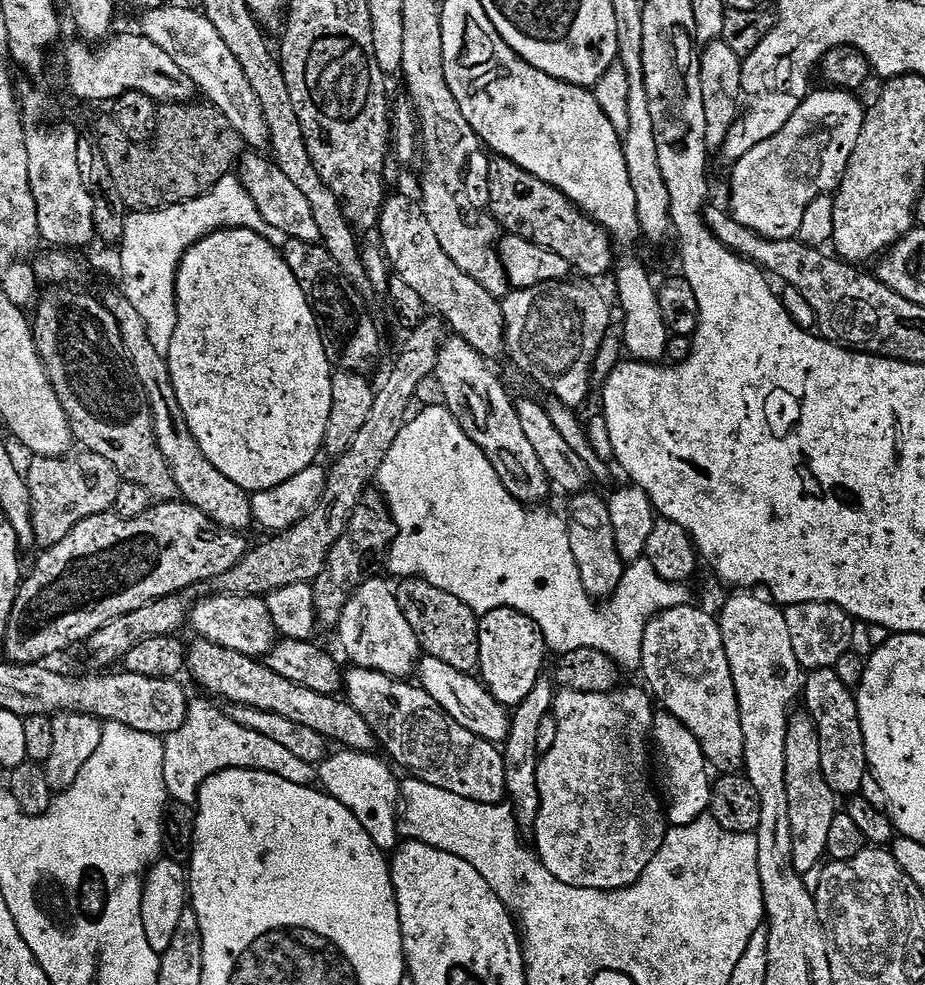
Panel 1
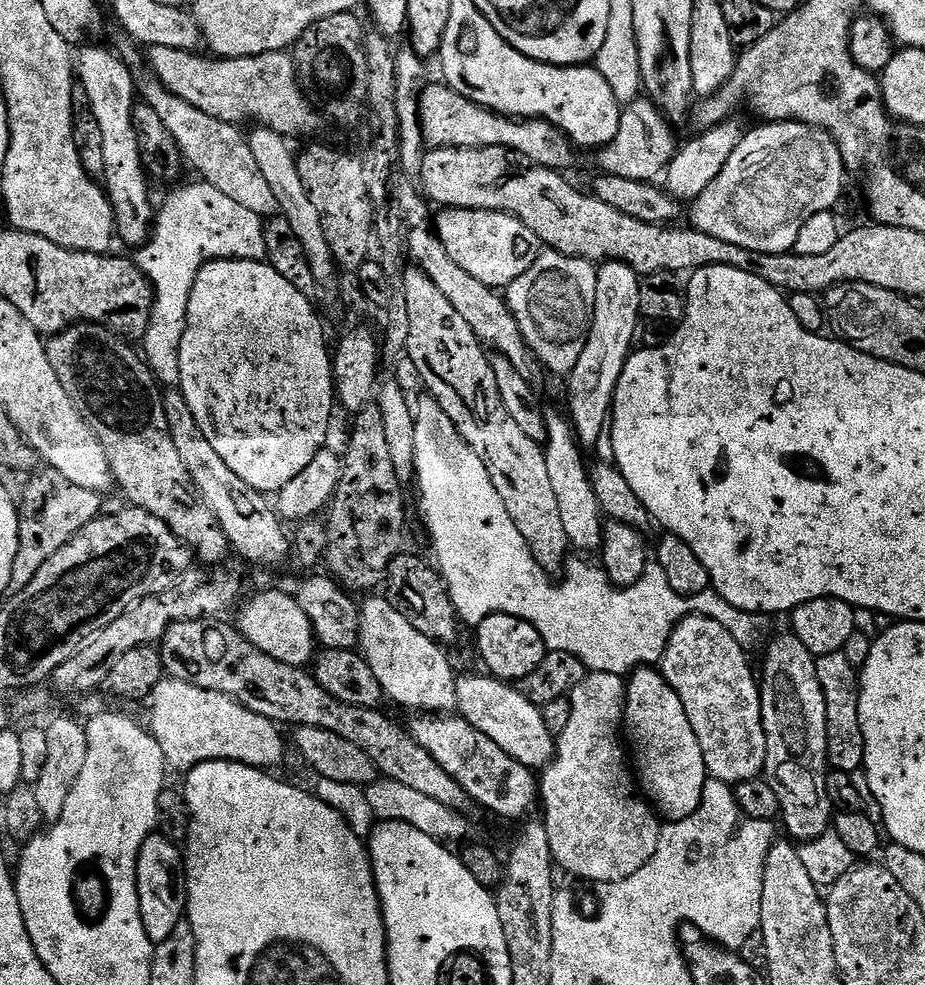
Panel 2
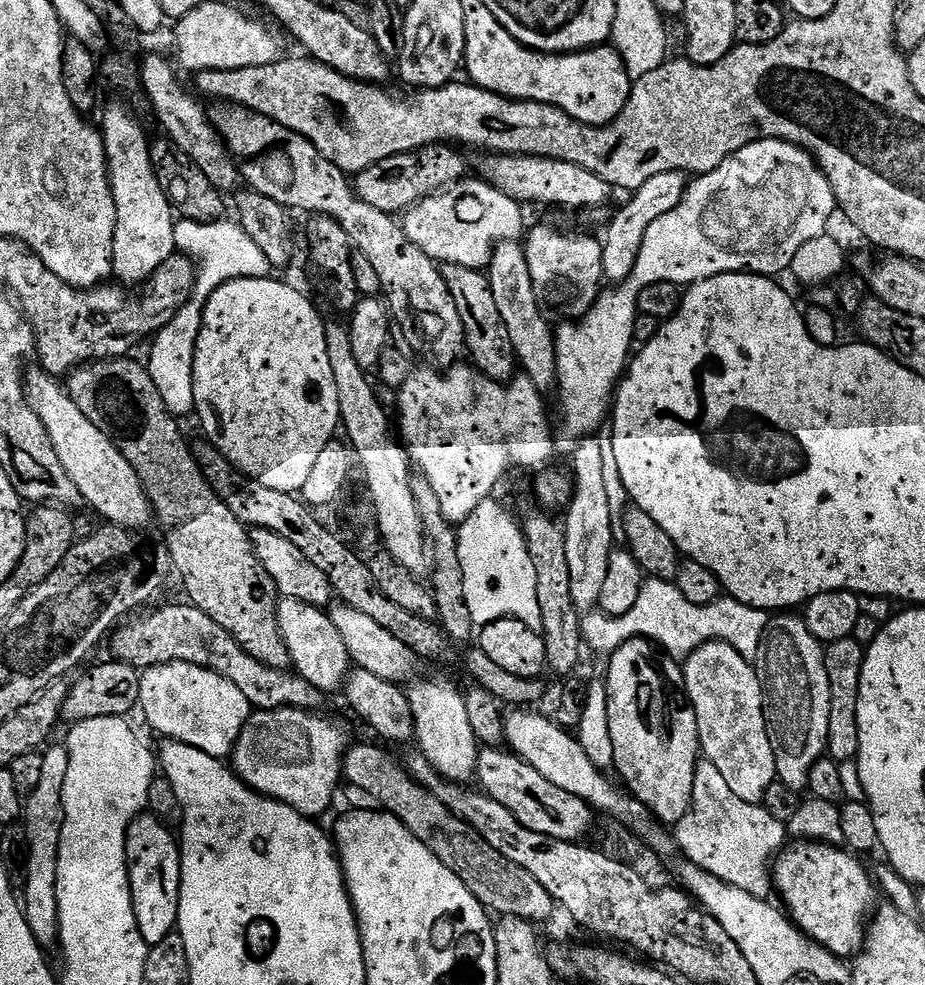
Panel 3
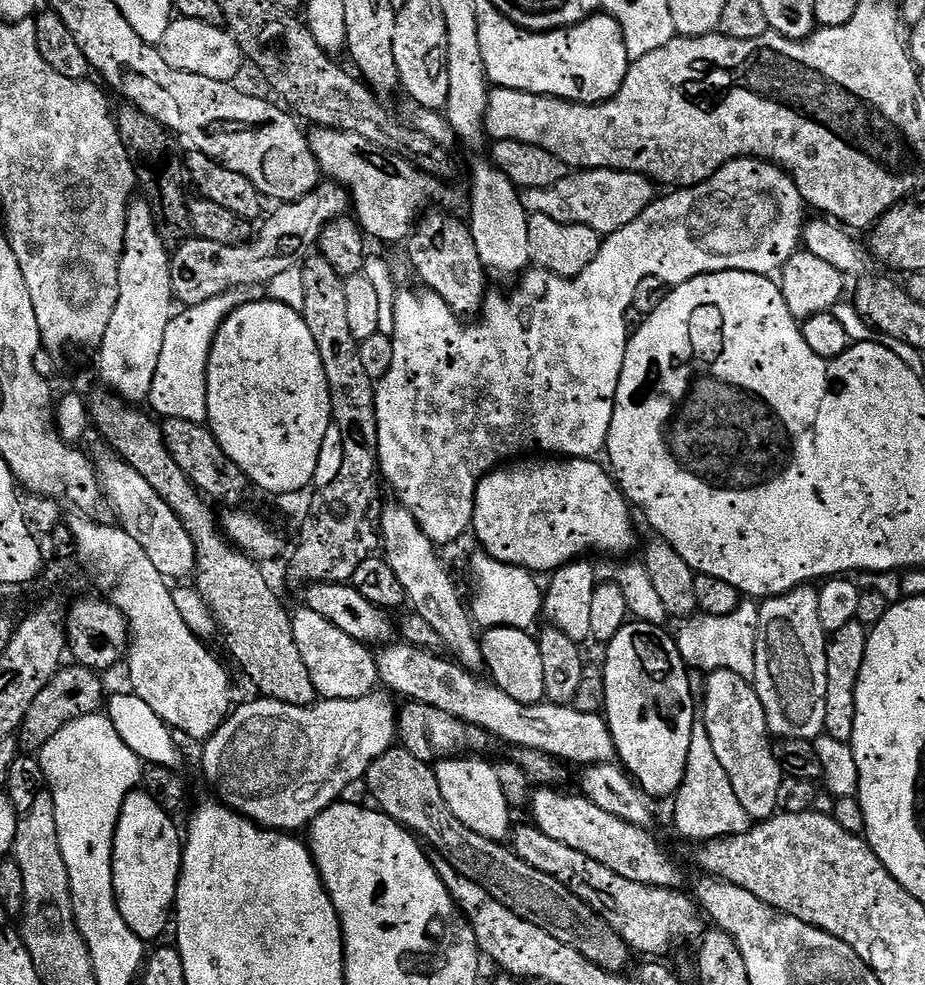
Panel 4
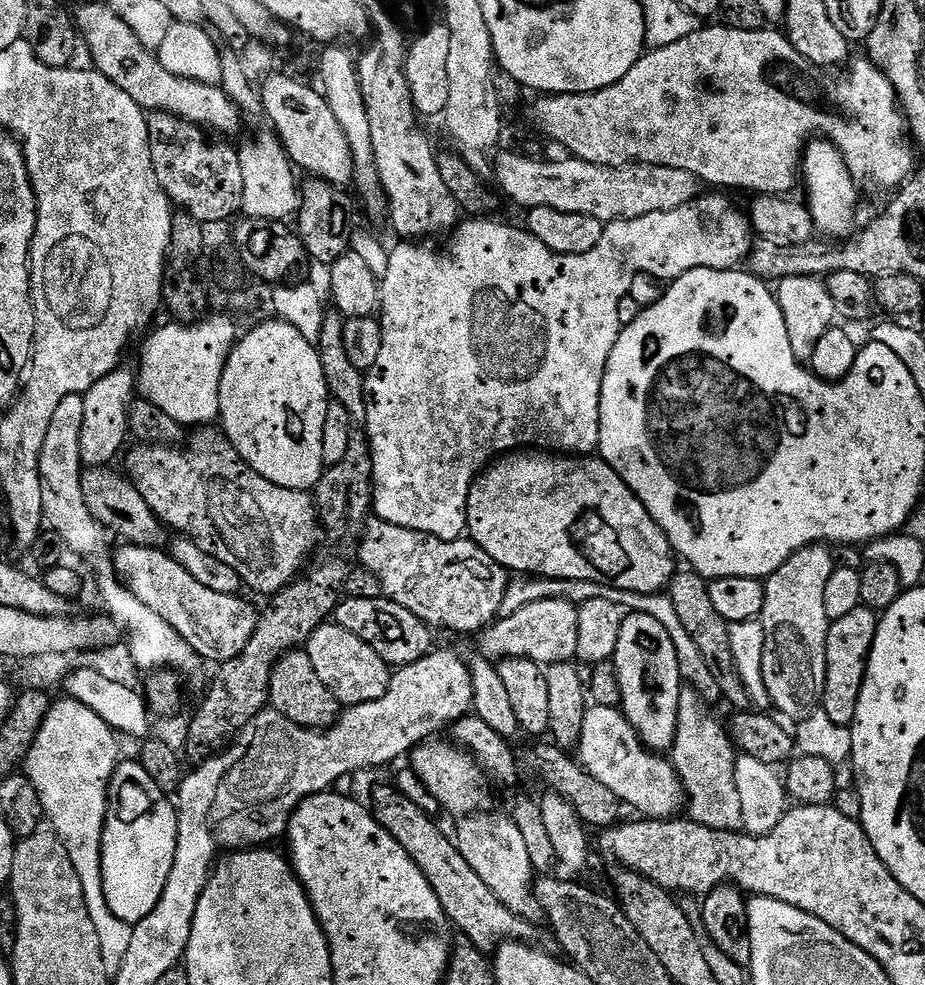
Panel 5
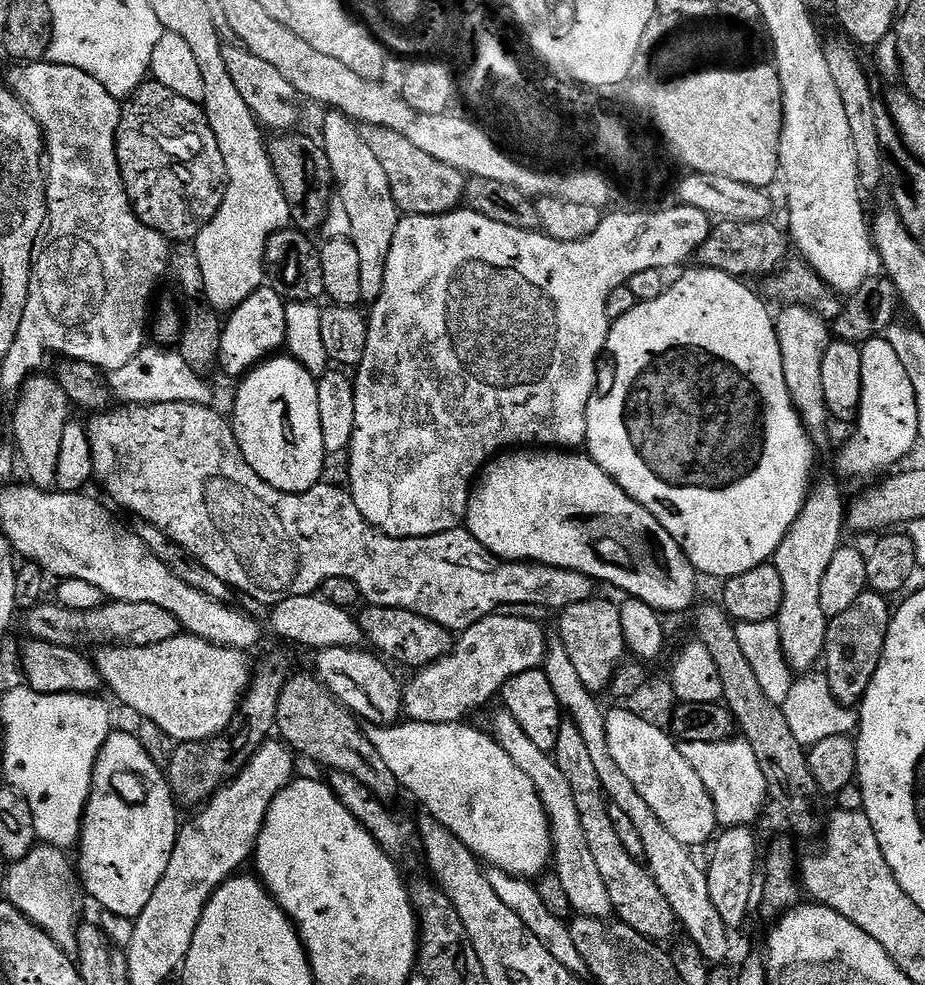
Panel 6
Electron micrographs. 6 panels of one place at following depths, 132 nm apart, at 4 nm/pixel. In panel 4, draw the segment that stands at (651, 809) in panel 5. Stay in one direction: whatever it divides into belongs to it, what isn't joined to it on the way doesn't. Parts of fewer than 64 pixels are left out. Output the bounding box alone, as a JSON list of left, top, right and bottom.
[376,642,616,766]

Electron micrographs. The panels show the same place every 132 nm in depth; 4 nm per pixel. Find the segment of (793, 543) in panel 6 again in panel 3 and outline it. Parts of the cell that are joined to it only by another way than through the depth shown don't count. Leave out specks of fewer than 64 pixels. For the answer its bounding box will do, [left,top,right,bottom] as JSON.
[754,614,830,794]

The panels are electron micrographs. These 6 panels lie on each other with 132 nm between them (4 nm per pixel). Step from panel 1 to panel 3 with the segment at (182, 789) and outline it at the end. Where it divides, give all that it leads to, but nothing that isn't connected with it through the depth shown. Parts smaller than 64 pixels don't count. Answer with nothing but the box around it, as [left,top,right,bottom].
[139,662,254,758]

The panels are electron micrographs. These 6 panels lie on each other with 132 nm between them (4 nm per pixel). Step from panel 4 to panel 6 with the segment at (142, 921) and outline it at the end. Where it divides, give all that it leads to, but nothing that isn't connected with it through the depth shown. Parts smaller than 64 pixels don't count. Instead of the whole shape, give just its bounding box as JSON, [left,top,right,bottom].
[78,731,182,918]

